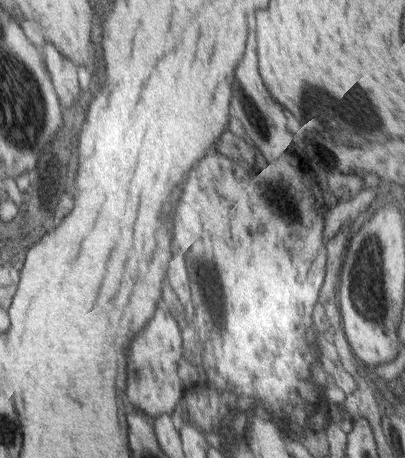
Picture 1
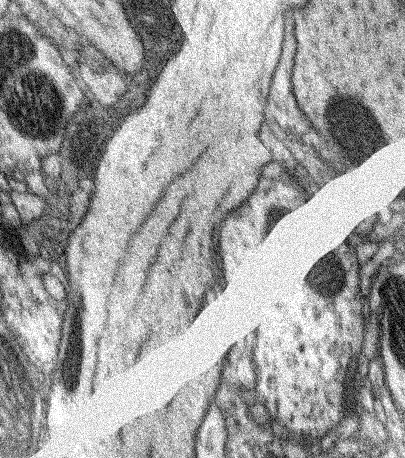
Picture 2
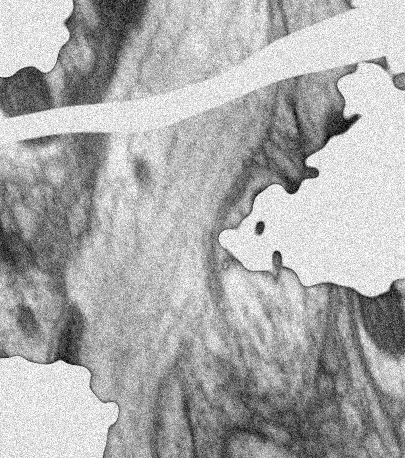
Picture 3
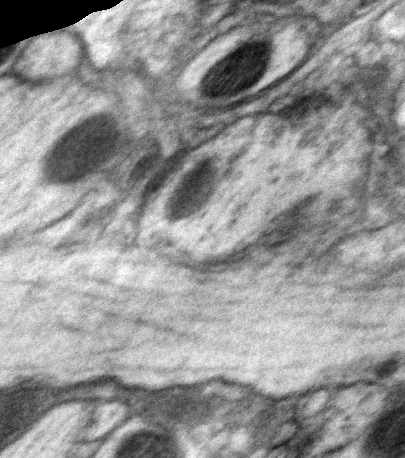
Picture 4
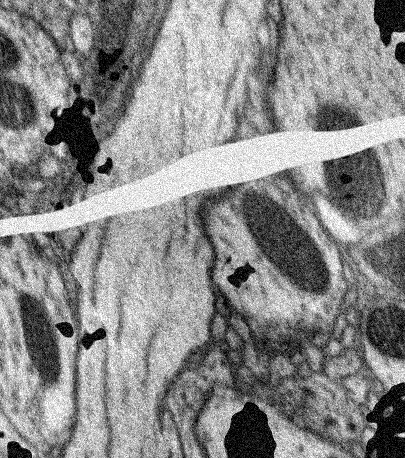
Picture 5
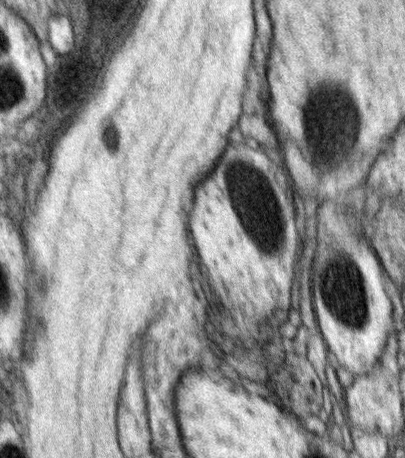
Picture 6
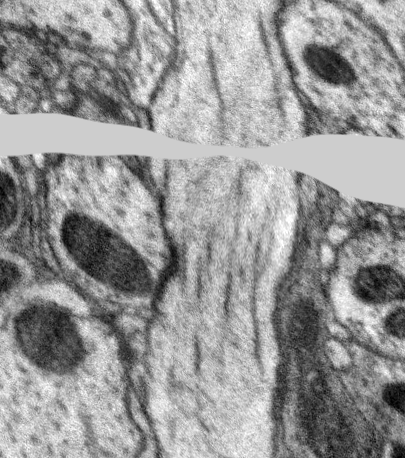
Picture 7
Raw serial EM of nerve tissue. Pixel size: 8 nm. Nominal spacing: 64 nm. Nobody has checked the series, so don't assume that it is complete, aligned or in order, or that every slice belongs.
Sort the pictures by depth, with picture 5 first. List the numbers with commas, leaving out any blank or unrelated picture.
5, 7, 6, 3, 2, 4, 1

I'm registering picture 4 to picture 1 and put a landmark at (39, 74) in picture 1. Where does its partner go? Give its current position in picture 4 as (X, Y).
(113, 441)

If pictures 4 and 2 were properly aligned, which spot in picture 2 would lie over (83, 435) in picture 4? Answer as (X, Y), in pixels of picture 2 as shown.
(89, 55)

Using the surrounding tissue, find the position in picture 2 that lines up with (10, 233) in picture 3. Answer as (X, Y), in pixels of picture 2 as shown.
(16, 226)

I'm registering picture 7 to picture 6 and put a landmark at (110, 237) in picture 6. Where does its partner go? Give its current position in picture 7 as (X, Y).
(236, 135)

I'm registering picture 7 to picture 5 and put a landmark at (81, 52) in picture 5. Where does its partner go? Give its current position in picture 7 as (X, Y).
(327, 340)

